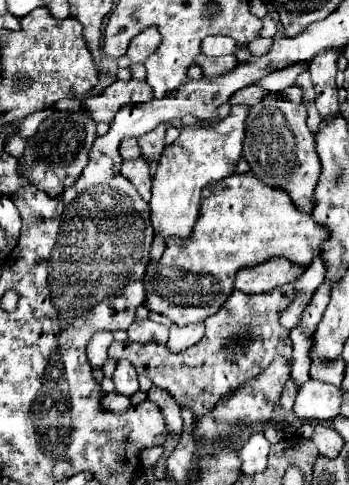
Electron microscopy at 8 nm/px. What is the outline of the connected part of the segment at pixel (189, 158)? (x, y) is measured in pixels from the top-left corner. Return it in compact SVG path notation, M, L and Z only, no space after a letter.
M236 105L230 109L230 115L224 117L218 125L214 127L182 127L180 137L172 143L166 145L162 155L160 155L160 165L152 177L152 199L150 199L150 221L154 227L154 233L160 235L164 241L170 237L178 237L178 239L186 239L192 229L194 223L198 221L198 211L200 211L200 191L206 185L218 183L226 177L230 177L236 171L236 163L242 157L242 141L244 141L244 121L248 115L248 107L246 105Z

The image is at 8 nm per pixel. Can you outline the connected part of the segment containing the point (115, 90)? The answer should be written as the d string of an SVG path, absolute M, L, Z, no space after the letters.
M130 79L130 81L114 81L104 89L100 95L90 95L84 99L84 105L88 109L88 115L98 121L112 123L114 115L120 107L128 103L142 103L152 99L152 89L146 81Z

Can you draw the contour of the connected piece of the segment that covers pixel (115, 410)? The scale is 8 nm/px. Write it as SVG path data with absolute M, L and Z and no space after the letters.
M106 393L100 399L100 407L102 407L102 411L108 411L112 415L124 415L130 407L130 397L124 397L118 393Z

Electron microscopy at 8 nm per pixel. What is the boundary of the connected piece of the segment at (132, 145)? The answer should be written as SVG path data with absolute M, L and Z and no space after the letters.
M124 139L120 143L120 155L124 159L138 159L140 157L140 145L138 139Z

